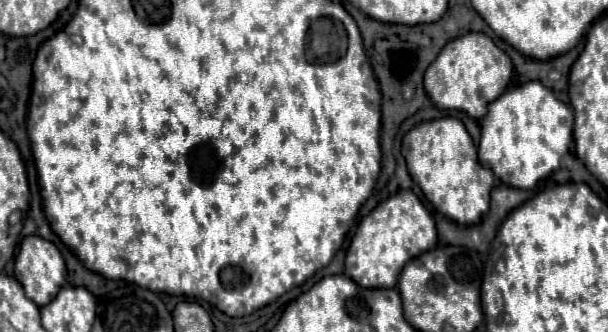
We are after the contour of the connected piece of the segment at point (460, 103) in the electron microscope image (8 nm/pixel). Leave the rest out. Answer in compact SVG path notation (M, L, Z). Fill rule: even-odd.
M467 32L451 42L447 42L439 56L429 64L425 72L425 90L435 106L447 110L463 110L471 118L479 120L485 116L485 106L489 98L497 98L501 90L507 88L513 74L513 64L509 56L495 46L495 42L483 32Z

